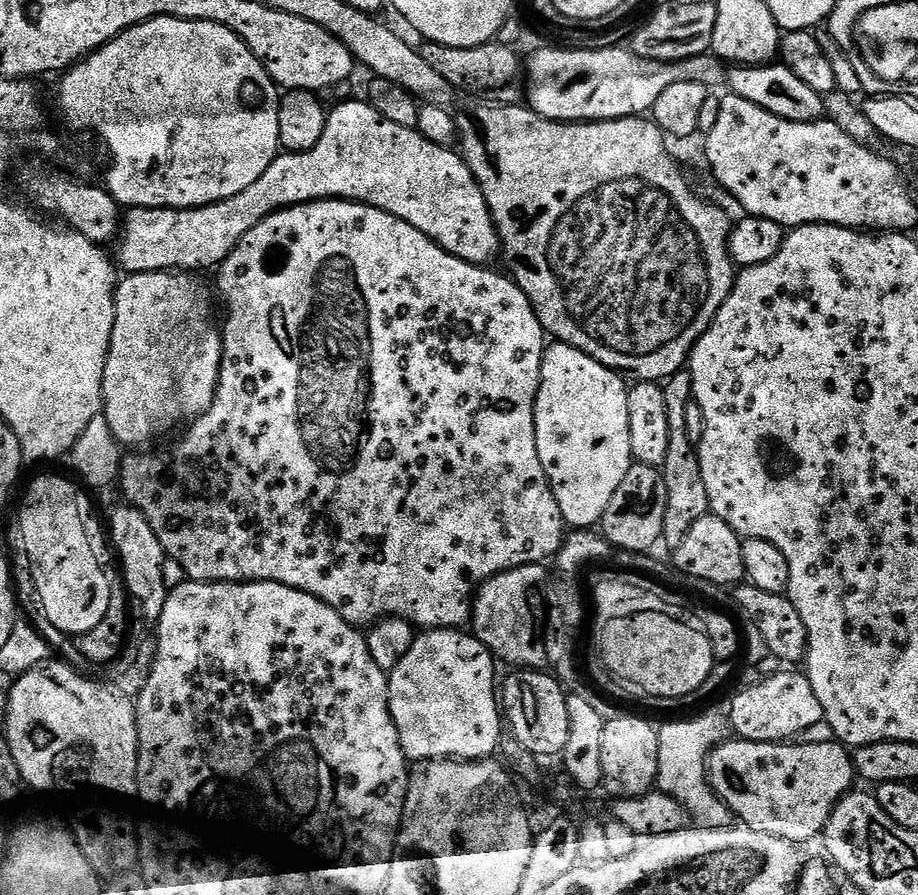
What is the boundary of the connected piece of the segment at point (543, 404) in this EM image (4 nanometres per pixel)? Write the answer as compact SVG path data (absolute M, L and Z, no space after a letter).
M552 342L544 349L542 358L542 378L540 379L540 389L536 399L536 437L538 438L538 458L542 458L542 466L546 470L546 478L554 490L554 498L558 498L558 506L562 510L562 518L565 525L573 529L591 529L599 525L600 519L606 514L606 506L610 506L610 498L618 491L618 486L622 486L622 478L633 466L632 451L630 450L630 410L628 409L629 385L624 384L625 377L614 368L602 366L594 358L590 358L582 350L578 350L569 344Z

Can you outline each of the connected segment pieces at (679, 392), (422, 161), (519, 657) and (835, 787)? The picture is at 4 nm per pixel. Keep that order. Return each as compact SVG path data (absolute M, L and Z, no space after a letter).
M681 370L669 376L663 389L666 394L666 414L670 414L670 450L666 450L666 462L662 469L666 482L666 522L662 522L664 531L662 544L663 547L668 547L668 550L675 550L678 546L682 546L682 538L690 534L694 522L698 522L698 518L709 515L710 494L706 494L706 481L702 478L699 451L694 447L693 437L692 440L688 437L688 407L691 409L694 404L691 371Z
M360 98L360 100L348 100L345 104L340 104L336 109L331 109L328 112L326 130L322 130L322 138L318 138L318 146L314 146L305 152L285 151L283 154L276 156L274 162L270 162L270 166L266 166L266 170L262 173L262 178L258 178L252 185L246 186L246 190L241 190L239 194L234 194L234 198L226 198L222 202L214 202L213 204L198 206L197 208L127 209L122 216L122 227L118 233L118 243L115 245L117 248L116 256L114 252L114 260L121 269L124 267L123 271L128 274L134 272L191 272L196 274L201 271L199 268L215 269L232 253L234 246L238 246L238 242L242 242L244 235L250 230L254 230L254 226L258 226L258 222L262 222L267 216L272 216L279 212L281 208L293 208L295 204L310 204L313 200L351 200L357 204L368 204L371 208L380 208L386 214L390 214L394 218L414 226L414 230L422 230L422 234L426 234L434 243L442 246L442 250L446 250L471 264L488 266L493 263L491 260L495 256L497 259L501 255L500 235L496 229L496 224L492 221L486 198L482 194L474 174L468 168L468 163L464 161L463 155L452 148L443 148L434 142L430 142L415 128L397 126L394 122L390 122L390 118L382 118L382 114L378 114L378 110L374 110L374 106L370 106L367 99Z
M527 564L526 566L511 568L510 571L500 572L492 576L487 583L480 586L473 599L472 619L470 630L474 636L501 663L506 662L510 668L518 670L540 670L547 665L548 655L544 642L544 601L551 587L551 571L544 564Z
M728 738L725 739L724 743L717 744L708 755L708 783L712 785L712 791L731 810L733 817L745 828L753 828L762 834L774 834L774 838L786 838L791 844L797 846L804 846L807 840L812 840L815 836L817 839L823 833L824 828L828 825L828 819L832 816L832 811L836 808L837 802L853 791L855 784L852 783L857 783L857 780L853 753L839 742L830 744L802 744L799 742L767 744L766 742L750 742L749 740L741 740L739 738Z

